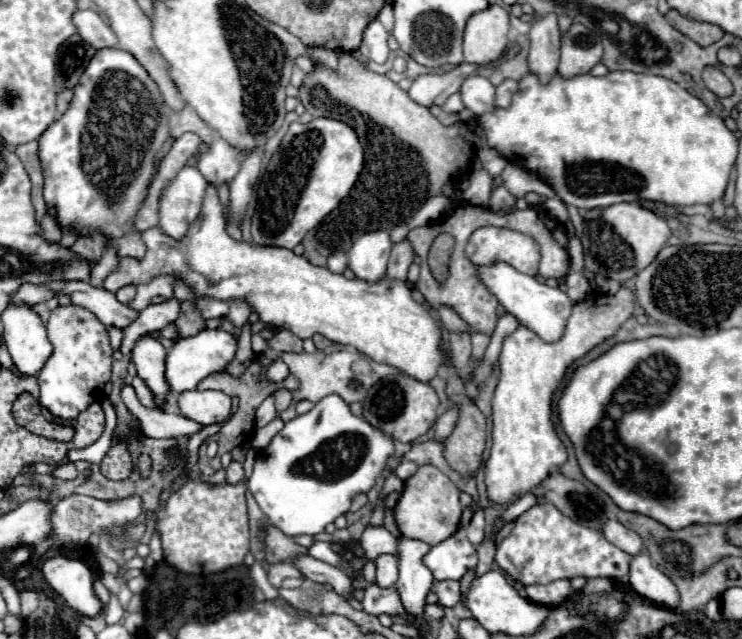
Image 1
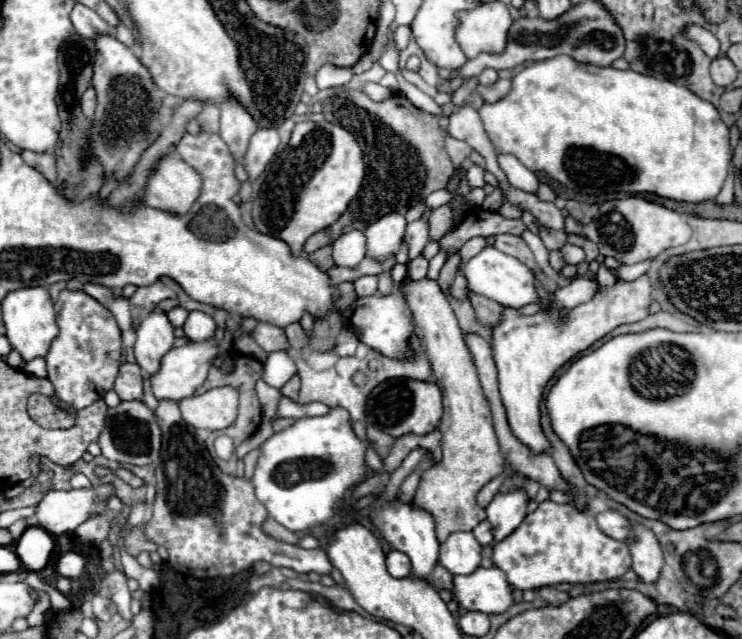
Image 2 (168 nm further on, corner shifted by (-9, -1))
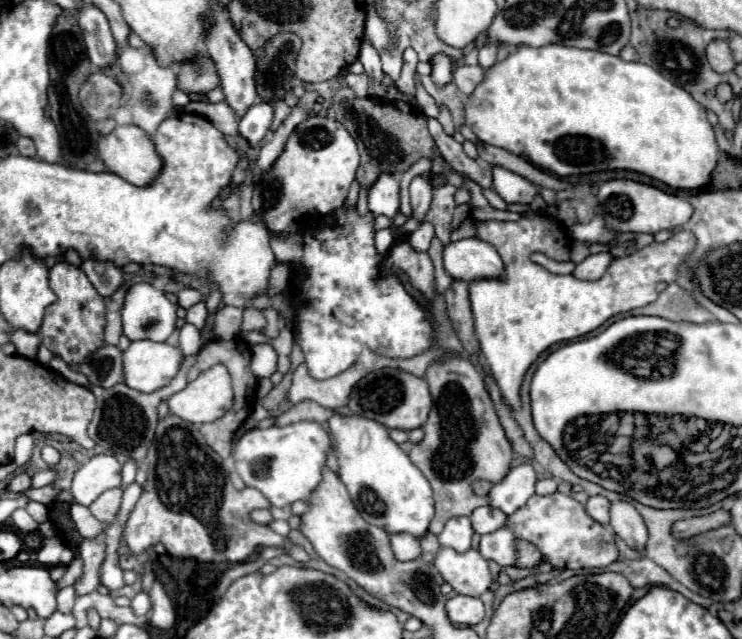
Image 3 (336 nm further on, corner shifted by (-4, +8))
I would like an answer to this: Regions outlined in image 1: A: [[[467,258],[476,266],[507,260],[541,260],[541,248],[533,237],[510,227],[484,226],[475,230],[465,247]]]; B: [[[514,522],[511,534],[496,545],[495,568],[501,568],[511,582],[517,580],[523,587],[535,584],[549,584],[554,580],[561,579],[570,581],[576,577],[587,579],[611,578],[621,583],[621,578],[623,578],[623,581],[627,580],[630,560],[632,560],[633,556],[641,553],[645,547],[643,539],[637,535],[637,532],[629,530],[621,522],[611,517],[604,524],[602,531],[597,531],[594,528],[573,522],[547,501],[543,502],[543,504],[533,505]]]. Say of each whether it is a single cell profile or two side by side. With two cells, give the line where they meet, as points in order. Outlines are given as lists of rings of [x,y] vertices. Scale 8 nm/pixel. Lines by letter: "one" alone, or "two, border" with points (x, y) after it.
A: one
B: two, border (602, 531), (601, 533), (608, 541), (631, 557)

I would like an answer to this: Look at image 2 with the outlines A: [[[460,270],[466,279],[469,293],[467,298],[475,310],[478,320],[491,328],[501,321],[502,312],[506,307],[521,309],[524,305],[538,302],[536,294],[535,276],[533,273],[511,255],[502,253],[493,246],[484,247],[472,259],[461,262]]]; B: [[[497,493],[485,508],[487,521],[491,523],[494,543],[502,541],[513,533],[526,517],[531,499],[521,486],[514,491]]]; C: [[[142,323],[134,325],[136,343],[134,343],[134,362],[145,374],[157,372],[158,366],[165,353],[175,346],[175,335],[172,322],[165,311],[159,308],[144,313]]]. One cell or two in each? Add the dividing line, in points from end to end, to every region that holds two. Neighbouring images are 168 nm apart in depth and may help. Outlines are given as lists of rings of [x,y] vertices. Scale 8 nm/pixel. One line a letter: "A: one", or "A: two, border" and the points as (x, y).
A: two, border (469, 292), (472, 291), (487, 296), (505, 307)
B: one
C: one

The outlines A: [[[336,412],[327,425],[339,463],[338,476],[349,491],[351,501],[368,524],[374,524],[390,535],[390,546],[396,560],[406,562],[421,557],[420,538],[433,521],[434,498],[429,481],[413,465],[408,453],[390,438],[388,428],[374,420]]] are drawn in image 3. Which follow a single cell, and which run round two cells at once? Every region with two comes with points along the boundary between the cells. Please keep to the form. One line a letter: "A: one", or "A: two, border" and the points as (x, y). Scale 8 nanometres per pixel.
A: two, border (390, 535), (392, 533), (406, 532), (419, 539)

